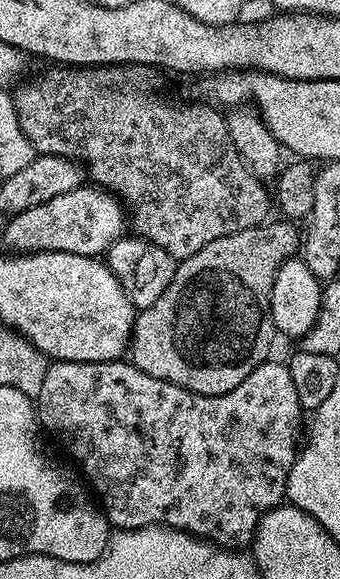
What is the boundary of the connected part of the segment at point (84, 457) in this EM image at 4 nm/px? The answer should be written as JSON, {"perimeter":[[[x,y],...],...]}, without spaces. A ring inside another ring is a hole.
{"perimeter":[[[124,359],[120,360],[104,360],[103,362],[71,362],[70,360],[59,360],[50,363],[49,369],[46,372],[46,378],[43,379],[43,386],[39,394],[35,399],[35,407],[37,410],[37,419],[40,427],[45,428],[70,452],[71,455],[77,459],[76,467],[82,468],[85,471],[84,479],[89,479],[88,487],[95,493],[97,491],[96,499],[99,501],[100,507],[103,509],[105,516],[108,518],[110,525],[114,529],[124,530],[126,528],[146,528],[152,524],[159,524],[167,528],[177,528],[181,532],[190,532],[191,535],[196,536],[198,540],[207,540],[211,544],[216,544],[218,548],[227,548],[230,550],[245,550],[252,545],[254,533],[257,531],[257,523],[263,518],[265,512],[269,512],[272,508],[276,508],[278,504],[282,503],[286,499],[285,487],[287,486],[287,474],[291,474],[291,466],[299,455],[299,440],[297,444],[297,435],[302,435],[303,424],[301,428],[300,420],[303,415],[303,409],[299,402],[299,394],[295,394],[295,382],[291,382],[291,374],[289,373],[288,363],[281,362],[281,364],[273,364],[274,362],[266,362],[260,364],[255,370],[251,370],[251,374],[247,374],[247,378],[243,378],[243,382],[239,382],[239,386],[235,386],[235,390],[231,390],[227,394],[219,394],[218,396],[200,396],[195,394],[191,390],[186,388],[180,388],[175,386],[171,382],[166,380],[160,380],[159,378],[151,378],[151,374],[143,374],[143,370],[139,370],[132,364],[132,362],[126,362]]]}

